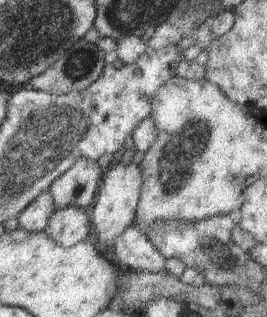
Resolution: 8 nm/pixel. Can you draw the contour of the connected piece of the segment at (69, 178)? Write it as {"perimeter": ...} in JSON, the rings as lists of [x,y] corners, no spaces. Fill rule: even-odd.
{"perimeter":[[[80,156],[50,187],[55,209],[75,205],[90,210],[97,199],[102,169],[97,161]]]}

